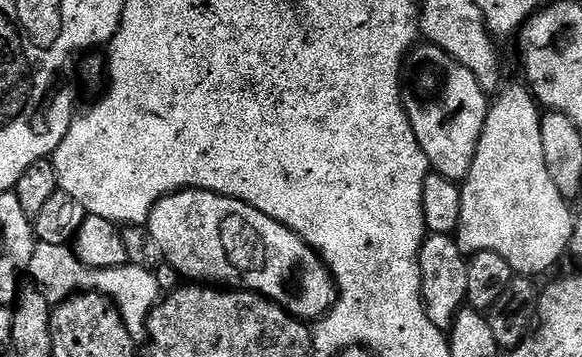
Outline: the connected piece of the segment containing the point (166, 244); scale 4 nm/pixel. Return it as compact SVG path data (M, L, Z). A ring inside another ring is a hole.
M182 189L180 193L171 193L155 203L155 207L149 212L147 228L155 243L159 243L164 264L175 267L178 275L182 278L189 277L185 279L190 282L212 283L217 287L228 286L233 291L260 293L268 301L282 305L293 317L306 323L313 323L324 317L339 296L331 270L319 253L286 225L263 215L263 211L255 211L255 207L239 199L221 197L206 189Z

